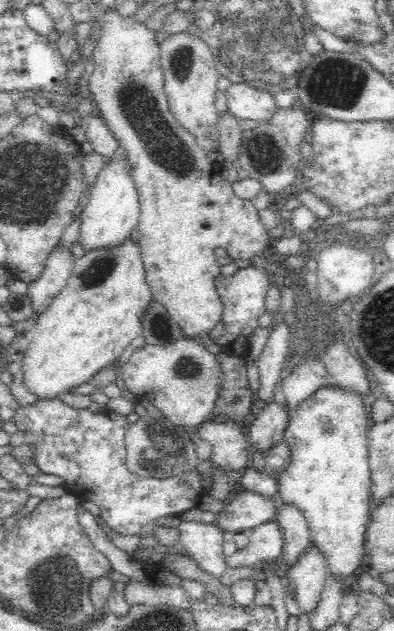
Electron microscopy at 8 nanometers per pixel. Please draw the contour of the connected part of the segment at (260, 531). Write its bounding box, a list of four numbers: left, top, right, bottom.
[223,520,282,570]

